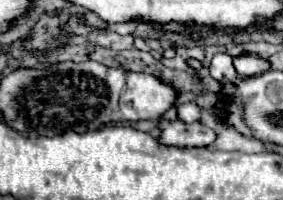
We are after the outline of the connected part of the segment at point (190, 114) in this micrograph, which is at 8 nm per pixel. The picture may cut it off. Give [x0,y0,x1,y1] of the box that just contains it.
[178,104,200,120]

